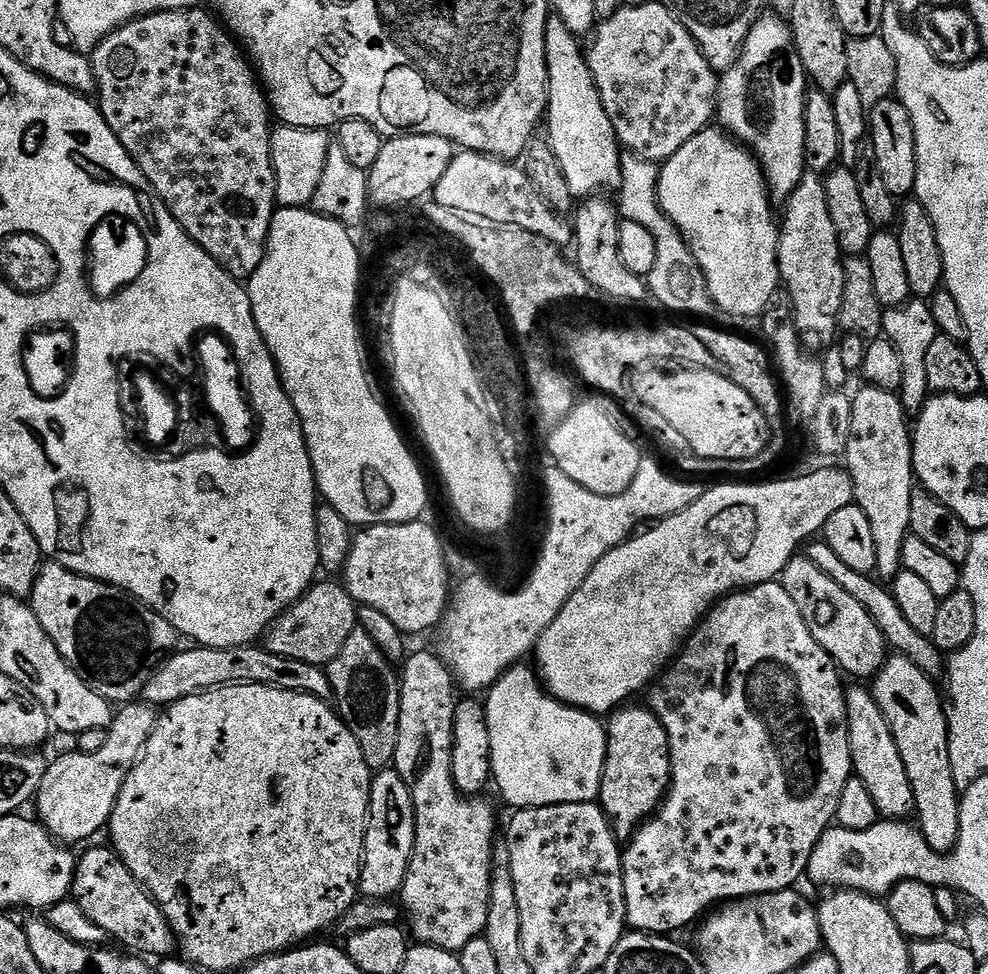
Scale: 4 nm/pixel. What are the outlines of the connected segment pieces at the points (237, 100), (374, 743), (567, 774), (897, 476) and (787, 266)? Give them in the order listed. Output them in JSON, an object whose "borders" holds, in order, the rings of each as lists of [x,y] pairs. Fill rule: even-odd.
{"borders":[[[[200,6],[193,8],[173,8],[141,14],[127,24],[121,24],[115,28],[105,40],[90,54],[92,73],[96,79],[95,91],[100,92],[98,107],[104,115],[104,121],[110,126],[110,130],[122,142],[122,146],[134,158],[136,165],[142,170],[144,177],[152,184],[161,202],[170,210],[179,224],[181,224],[188,236],[210,258],[214,258],[236,280],[244,282],[249,276],[255,274],[264,257],[264,250],[268,247],[268,231],[272,225],[272,215],[276,213],[276,175],[272,165],[272,130],[270,120],[270,105],[266,99],[266,93],[250,63],[249,57],[242,51],[231,32],[211,11],[203,12]]],[[[357,630],[346,638],[346,646],[338,650],[338,658],[326,665],[328,681],[332,687],[334,707],[341,720],[348,725],[366,758],[366,766],[373,773],[393,767],[398,750],[398,726],[400,725],[400,676],[393,661],[386,658],[363,630]]],[[[520,662],[501,674],[483,701],[490,730],[494,788],[512,807],[591,804],[600,795],[608,734],[599,715],[563,704],[544,687],[539,675]]],[[[863,387],[852,396],[854,419],[850,425],[846,470],[852,479],[854,503],[870,518],[874,550],[878,553],[876,572],[891,582],[902,570],[902,546],[910,535],[910,498],[914,491],[910,416],[897,393]]],[[[805,171],[783,208],[784,220],[782,216],[778,246],[780,283],[792,305],[800,341],[807,351],[820,354],[823,348],[831,344],[833,347],[837,339],[844,289],[844,260],[834,234],[834,222],[830,222],[830,206],[823,179],[815,172]]]]}

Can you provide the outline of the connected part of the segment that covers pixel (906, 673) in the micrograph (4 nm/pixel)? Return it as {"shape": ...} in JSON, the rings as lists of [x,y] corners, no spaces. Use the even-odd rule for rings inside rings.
{"shape":[[[892,654],[871,681],[870,691],[890,726],[902,766],[906,766],[906,778],[910,778],[910,790],[914,794],[915,823],[935,852],[946,853],[958,842],[962,792],[954,782],[954,770],[950,770],[948,714],[936,684],[910,658]]]}

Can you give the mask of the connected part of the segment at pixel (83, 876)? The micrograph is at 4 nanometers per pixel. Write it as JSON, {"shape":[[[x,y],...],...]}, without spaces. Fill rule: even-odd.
{"shape":[[[111,847],[88,848],[79,853],[74,870],[71,899],[98,926],[106,930],[108,940],[117,940],[121,949],[141,958],[168,958],[177,951],[178,941],[172,928],[166,922],[164,911],[147,890],[130,874],[118,853]]]}

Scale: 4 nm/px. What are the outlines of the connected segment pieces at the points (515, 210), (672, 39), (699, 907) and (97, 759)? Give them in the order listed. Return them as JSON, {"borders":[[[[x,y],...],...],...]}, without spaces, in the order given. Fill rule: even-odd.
{"borders":[[[[457,153],[442,174],[442,182],[432,193],[433,201],[448,209],[465,210],[482,220],[502,222],[506,225],[522,226],[524,230],[538,233],[557,247],[564,248],[574,240],[574,226],[571,221],[562,222],[563,217],[552,211],[521,165],[504,161],[484,153]]],[[[625,3],[614,14],[603,17],[597,23],[594,31],[591,33],[591,40],[592,45],[587,45],[586,48],[588,65],[594,74],[594,82],[598,86],[598,94],[602,98],[602,106],[606,106],[606,114],[610,114],[610,122],[614,126],[616,138],[620,142],[621,149],[630,151],[644,160],[663,162],[670,159],[678,150],[682,150],[682,146],[686,146],[686,142],[690,142],[690,138],[694,138],[699,132],[704,131],[705,128],[713,123],[716,108],[716,89],[718,87],[717,69],[713,68],[711,62],[704,57],[702,50],[698,46],[698,42],[690,34],[690,30],[686,30],[686,26],[682,23],[680,17],[672,11],[667,3]]],[[[783,583],[755,584],[752,588],[737,590],[725,596],[701,619],[682,651],[673,659],[670,667],[660,673],[658,682],[653,683],[647,693],[647,707],[652,709],[652,713],[662,722],[662,726],[666,726],[666,734],[670,738],[672,784],[656,815],[640,825],[636,835],[622,852],[627,927],[631,931],[676,934],[679,928],[684,928],[687,924],[695,925],[709,909],[721,902],[781,892],[787,888],[795,889],[799,885],[796,883],[800,879],[805,879],[808,863],[814,854],[814,846],[818,846],[822,834],[833,827],[838,802],[842,798],[842,789],[854,776],[852,747],[848,741],[846,684],[840,679],[840,669],[836,667],[830,654],[826,654],[826,650],[818,646],[814,634],[810,634],[802,618],[802,610],[794,606],[794,598],[786,594]]],[[[143,702],[125,703],[115,709],[112,725],[107,728],[106,743],[100,749],[94,750],[94,754],[71,750],[72,752],[48,764],[40,789],[36,791],[34,805],[36,804],[37,812],[35,815],[51,836],[55,836],[65,846],[77,846],[76,844],[83,845],[88,842],[83,840],[88,840],[91,836],[96,836],[99,832],[103,833],[107,829],[108,820],[112,817],[112,811],[118,802],[118,794],[122,790],[122,782],[126,782],[130,770],[139,760],[157,719],[158,712],[153,705]]]]}

